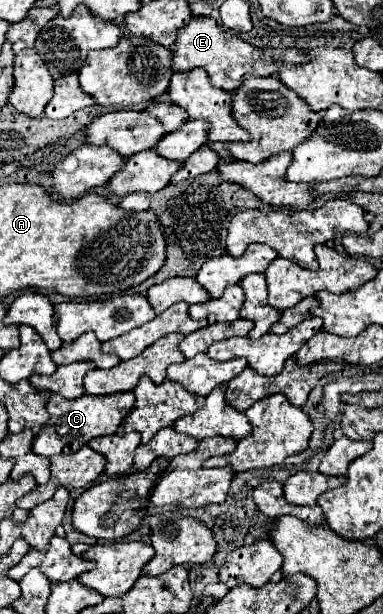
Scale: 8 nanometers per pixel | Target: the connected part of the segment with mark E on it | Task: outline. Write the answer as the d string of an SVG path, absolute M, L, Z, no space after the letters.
M192 17L192 21L178 29L178 37L172 49L172 69L186 71L194 67L204 67L212 85L234 91L244 77L250 75L276 75L276 63L304 63L306 55L298 49L260 49L240 37L226 31L212 17Z

